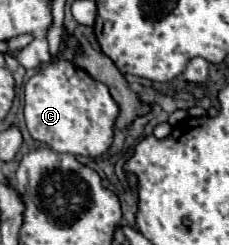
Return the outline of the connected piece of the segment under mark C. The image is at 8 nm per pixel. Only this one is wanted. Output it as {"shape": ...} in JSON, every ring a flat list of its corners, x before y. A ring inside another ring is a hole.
{"shape":[[71,61,45,65,25,85,25,121,31,137,57,153,83,157,103,155,113,141,113,123,119,113,109,89],[69,75,69,85,67,85]]}

